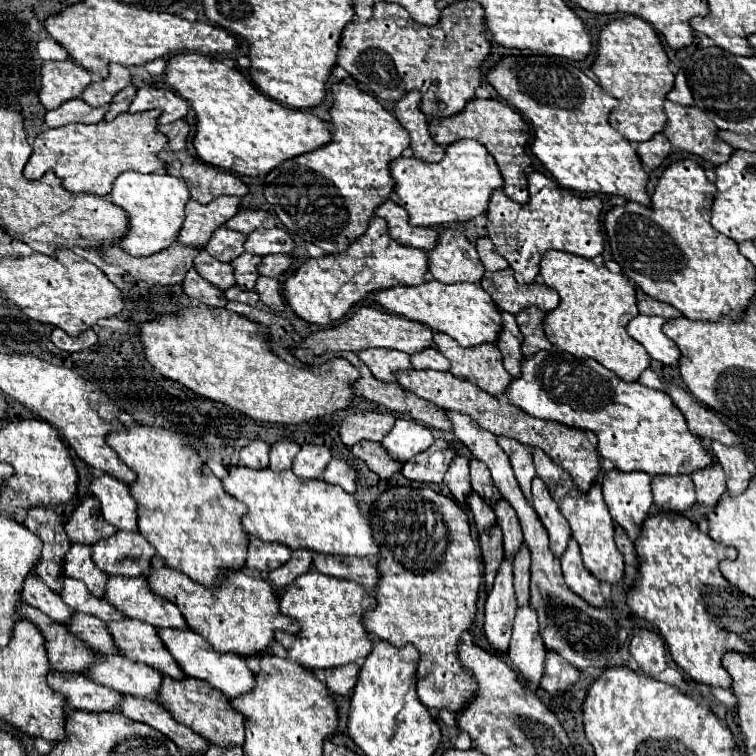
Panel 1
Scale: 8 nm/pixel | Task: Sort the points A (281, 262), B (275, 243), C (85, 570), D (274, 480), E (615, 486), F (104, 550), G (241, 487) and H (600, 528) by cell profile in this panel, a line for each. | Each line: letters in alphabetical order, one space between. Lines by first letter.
A
B
C
D G
E
F
H

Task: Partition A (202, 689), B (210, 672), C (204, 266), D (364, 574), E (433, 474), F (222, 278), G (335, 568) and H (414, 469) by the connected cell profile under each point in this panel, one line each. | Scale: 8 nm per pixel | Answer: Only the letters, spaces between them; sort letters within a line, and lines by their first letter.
A
B
C F
D G
E H

